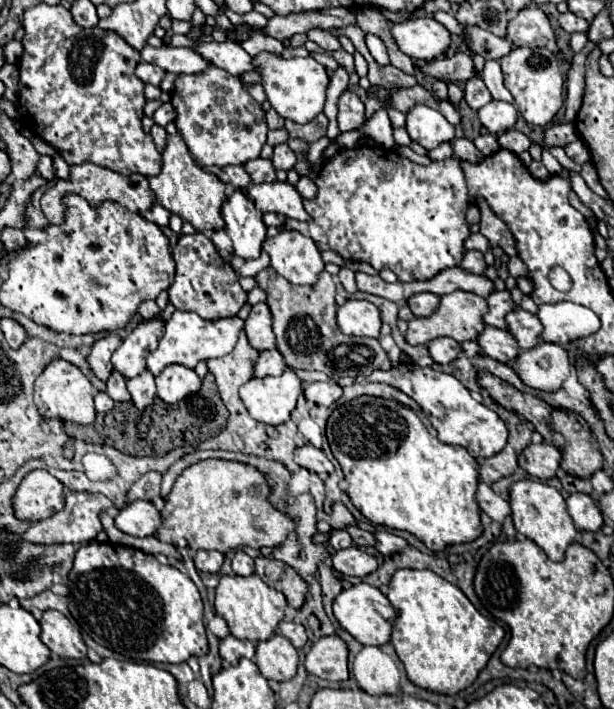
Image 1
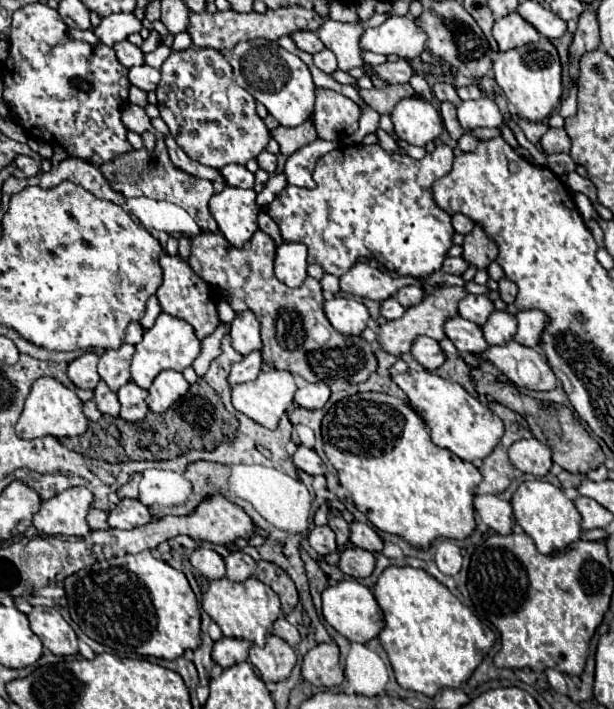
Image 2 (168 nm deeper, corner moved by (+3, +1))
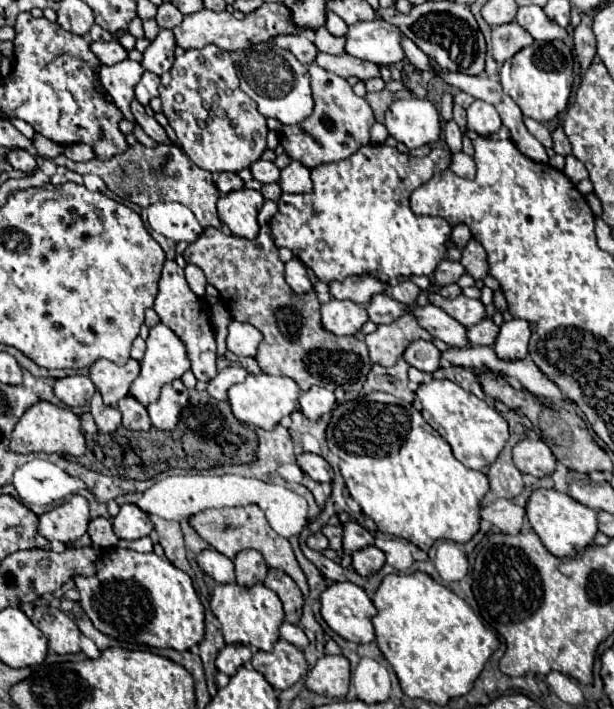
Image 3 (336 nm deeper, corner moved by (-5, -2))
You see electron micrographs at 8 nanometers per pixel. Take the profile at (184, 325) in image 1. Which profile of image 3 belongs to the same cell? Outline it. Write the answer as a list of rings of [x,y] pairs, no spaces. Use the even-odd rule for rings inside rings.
[[[157,324],[155,328],[149,330],[147,350],[145,350],[145,356],[141,362],[141,372],[133,380],[133,384],[129,388],[129,396],[139,400],[143,406],[149,406],[159,398],[161,386],[167,382],[173,382],[175,378],[181,378],[185,370],[189,370],[189,362],[187,362],[185,350],[183,350],[183,342],[179,342],[179,338],[175,338],[175,334],[167,326]]]

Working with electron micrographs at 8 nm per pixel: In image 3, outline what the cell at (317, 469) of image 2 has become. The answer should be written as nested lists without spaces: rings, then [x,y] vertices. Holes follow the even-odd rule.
[[[303,452],[297,456],[297,464],[315,482],[331,482],[333,480],[333,468],[327,464],[325,458],[321,458],[317,454]]]

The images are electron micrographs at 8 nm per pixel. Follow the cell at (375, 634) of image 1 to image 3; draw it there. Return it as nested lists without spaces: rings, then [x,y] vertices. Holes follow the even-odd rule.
[[[335,582],[321,594],[321,618],[349,642],[367,644],[375,640],[371,626],[375,612],[365,590],[353,582]]]

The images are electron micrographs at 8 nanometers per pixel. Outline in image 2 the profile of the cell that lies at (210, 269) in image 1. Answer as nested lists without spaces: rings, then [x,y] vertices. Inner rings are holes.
[[[163,253],[159,263],[163,269],[163,283],[155,295],[161,303],[163,313],[179,317],[179,319],[187,319],[187,323],[195,327],[195,333],[199,335],[199,339],[213,333],[213,329],[219,323],[219,313],[217,313],[217,303],[213,299],[213,293],[211,293],[211,285],[203,281],[179,253],[177,255]]]

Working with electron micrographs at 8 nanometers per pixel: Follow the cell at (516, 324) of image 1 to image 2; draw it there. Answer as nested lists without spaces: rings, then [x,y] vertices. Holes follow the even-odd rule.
[[[495,311],[491,319],[483,325],[483,335],[489,345],[513,341],[517,331],[517,317],[507,311]]]

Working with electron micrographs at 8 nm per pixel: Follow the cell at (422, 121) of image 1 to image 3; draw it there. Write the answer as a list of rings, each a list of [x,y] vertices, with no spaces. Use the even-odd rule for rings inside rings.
[[[421,98],[395,100],[385,112],[385,126],[389,134],[409,150],[433,144],[441,134],[439,112],[429,100]]]

